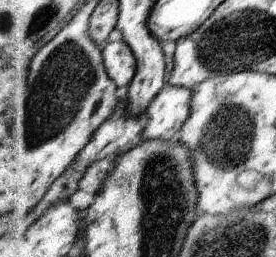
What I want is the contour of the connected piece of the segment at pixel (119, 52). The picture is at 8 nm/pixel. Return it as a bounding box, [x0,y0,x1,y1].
[103,36,138,90]

